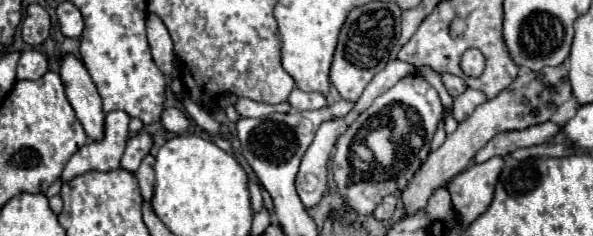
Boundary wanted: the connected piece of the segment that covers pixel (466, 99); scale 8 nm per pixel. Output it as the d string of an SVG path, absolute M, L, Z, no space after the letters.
M468 88L464 94L460 94L458 98L454 98L454 106L452 106L452 114L456 118L456 122L466 120L480 104L484 104L488 98L484 96L484 92Z

